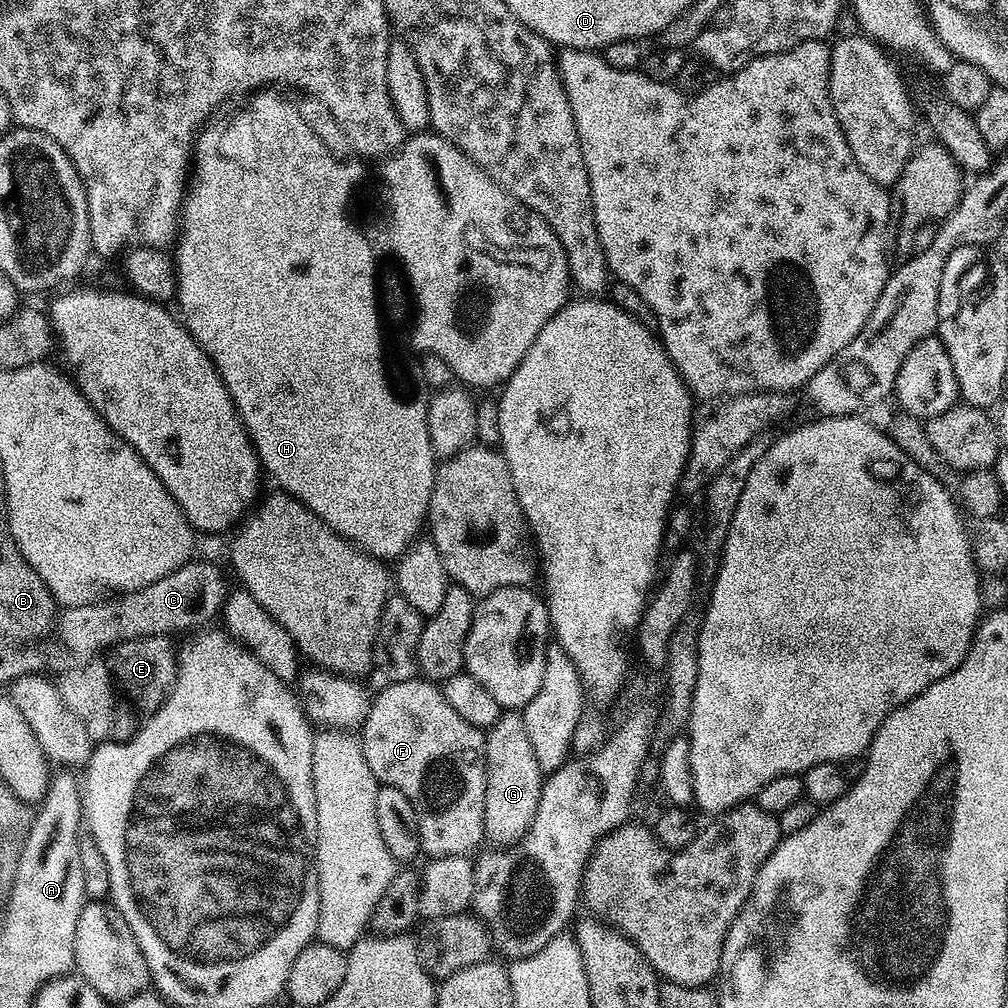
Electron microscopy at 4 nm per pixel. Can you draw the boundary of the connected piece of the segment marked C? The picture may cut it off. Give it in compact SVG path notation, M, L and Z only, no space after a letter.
M196 558L174 570L174 574L150 582L150 586L117 595L117 600L108 600L105 604L82 602L76 608L63 609L55 621L54 633L57 642L70 655L96 658L103 648L108 650L139 636L168 636L172 632L199 629L203 620L223 609L225 595L224 576L219 566Z

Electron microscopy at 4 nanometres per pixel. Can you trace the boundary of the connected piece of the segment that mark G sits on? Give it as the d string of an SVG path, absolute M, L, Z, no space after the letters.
M506 710L485 733L484 767L487 770L483 800L485 839L496 846L515 844L528 832L541 800L544 773L530 745L523 715Z

